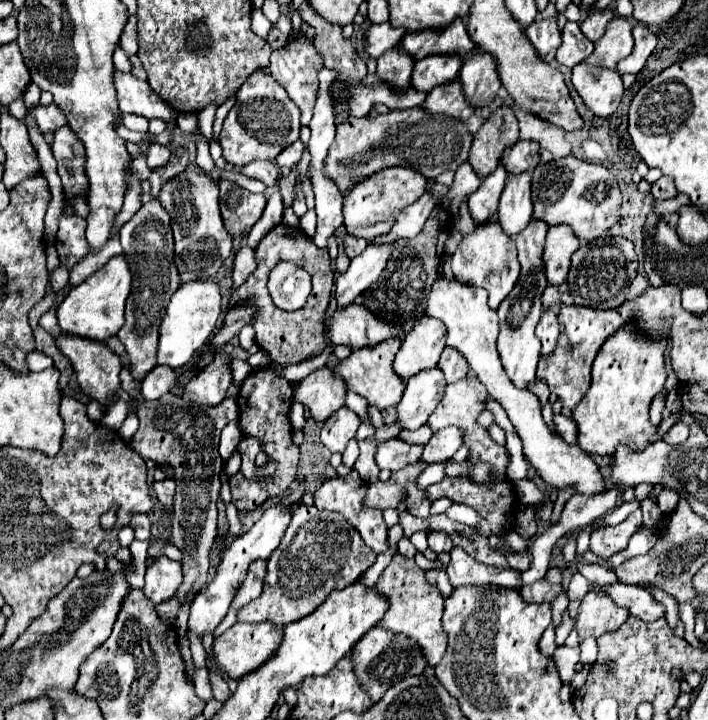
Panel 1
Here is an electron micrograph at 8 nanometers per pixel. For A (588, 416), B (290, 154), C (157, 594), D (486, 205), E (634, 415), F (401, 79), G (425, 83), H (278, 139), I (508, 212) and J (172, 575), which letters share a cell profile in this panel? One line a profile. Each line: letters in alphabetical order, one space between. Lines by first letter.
A E
B
C J
D
F
G
H
I

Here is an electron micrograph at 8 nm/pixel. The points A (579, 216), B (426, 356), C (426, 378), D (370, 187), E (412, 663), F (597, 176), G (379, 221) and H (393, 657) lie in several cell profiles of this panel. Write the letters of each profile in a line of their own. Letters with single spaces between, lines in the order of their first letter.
A F
B
C
D G
E H

